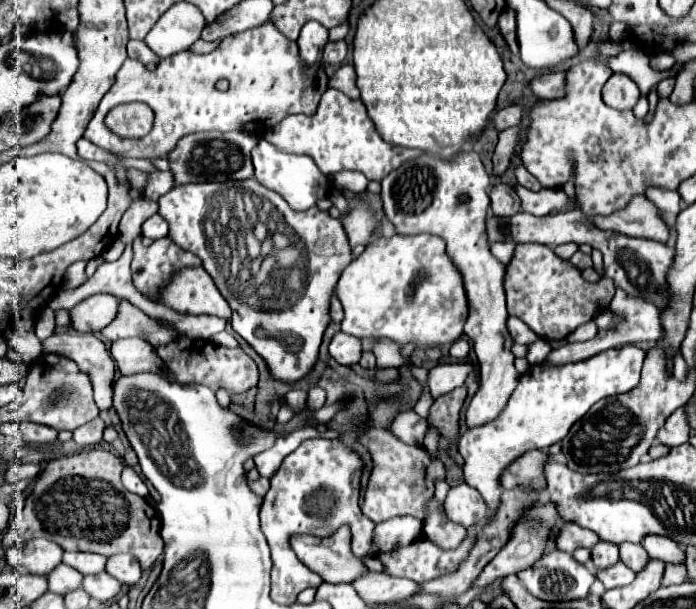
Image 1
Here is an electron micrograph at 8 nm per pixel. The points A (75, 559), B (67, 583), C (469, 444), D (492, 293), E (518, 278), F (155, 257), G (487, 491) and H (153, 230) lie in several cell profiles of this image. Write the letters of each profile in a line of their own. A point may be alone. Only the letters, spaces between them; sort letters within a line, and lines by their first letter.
A
B
C G
D
E
F
H

